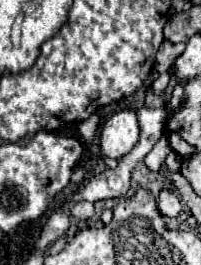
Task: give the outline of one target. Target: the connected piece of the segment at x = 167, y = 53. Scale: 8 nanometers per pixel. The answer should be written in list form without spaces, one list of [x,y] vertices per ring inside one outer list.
[[[163,41],[161,47],[159,47],[159,53],[157,53],[157,65],[155,65],[155,69],[157,69],[159,73],[161,73],[161,71],[169,71],[171,65],[175,63],[175,59],[183,53],[183,49],[185,49],[185,43],[173,45],[173,43],[169,43],[169,41]]]

